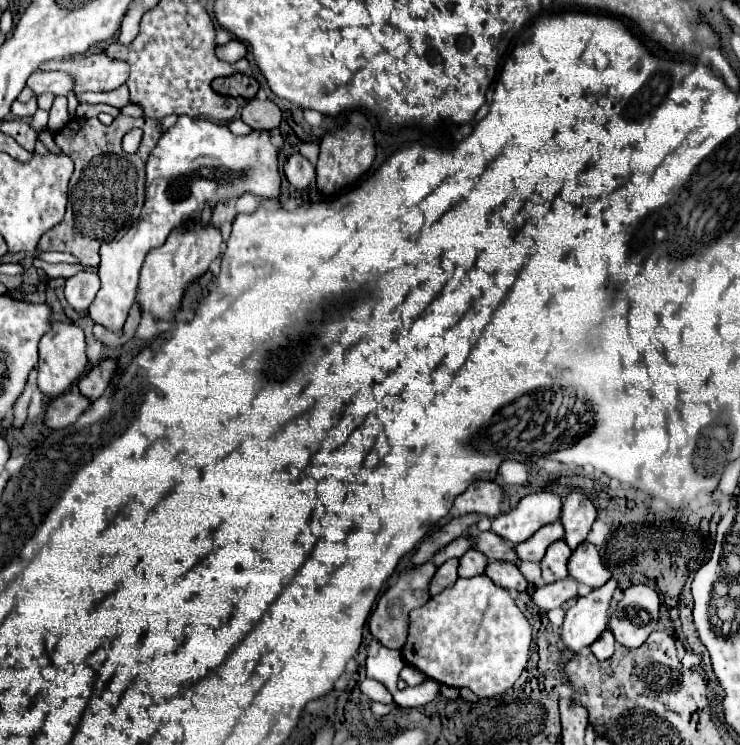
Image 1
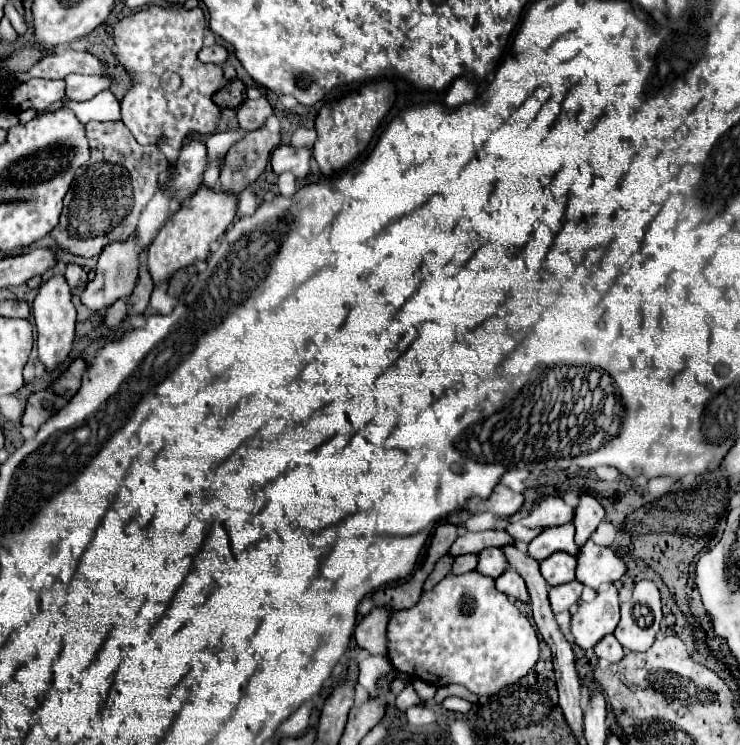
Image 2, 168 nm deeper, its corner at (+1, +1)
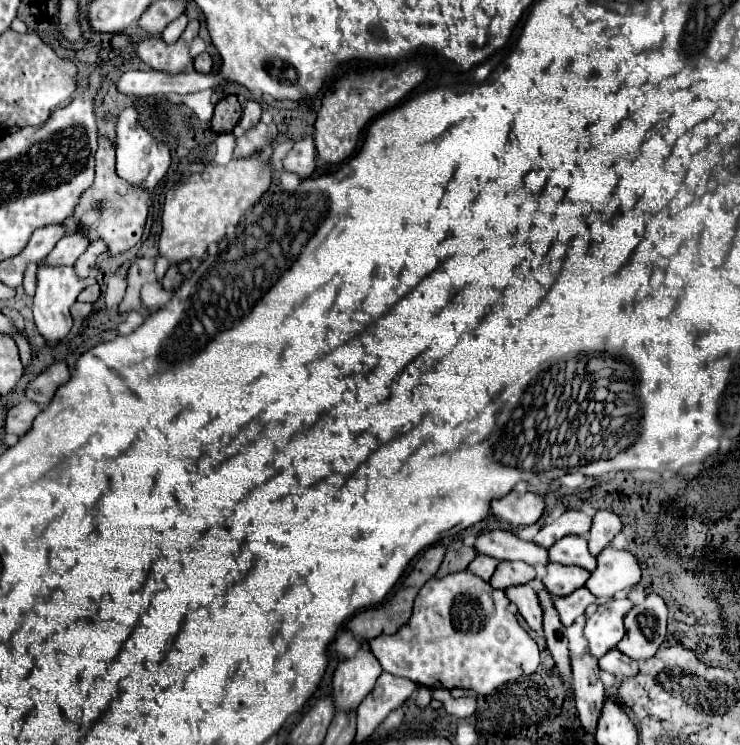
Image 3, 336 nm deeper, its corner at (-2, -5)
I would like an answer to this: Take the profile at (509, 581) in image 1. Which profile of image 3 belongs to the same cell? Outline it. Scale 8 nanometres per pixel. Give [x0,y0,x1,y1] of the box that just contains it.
[506,583,542,631]

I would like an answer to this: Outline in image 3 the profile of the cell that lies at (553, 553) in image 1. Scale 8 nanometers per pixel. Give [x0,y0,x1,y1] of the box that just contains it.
[542,563,590,597]

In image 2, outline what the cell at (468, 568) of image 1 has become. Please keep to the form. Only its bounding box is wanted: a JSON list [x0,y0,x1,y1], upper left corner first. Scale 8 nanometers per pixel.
[477,549,509,579]

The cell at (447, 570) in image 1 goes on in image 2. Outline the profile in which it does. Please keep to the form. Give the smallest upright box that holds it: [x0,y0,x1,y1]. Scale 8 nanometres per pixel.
[451,553,479,575]

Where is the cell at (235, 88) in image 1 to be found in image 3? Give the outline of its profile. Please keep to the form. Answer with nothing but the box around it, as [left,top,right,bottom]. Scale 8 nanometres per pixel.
[212,95,242,133]

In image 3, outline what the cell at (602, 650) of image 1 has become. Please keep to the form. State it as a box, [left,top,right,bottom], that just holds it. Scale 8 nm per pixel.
[600,649,638,679]

